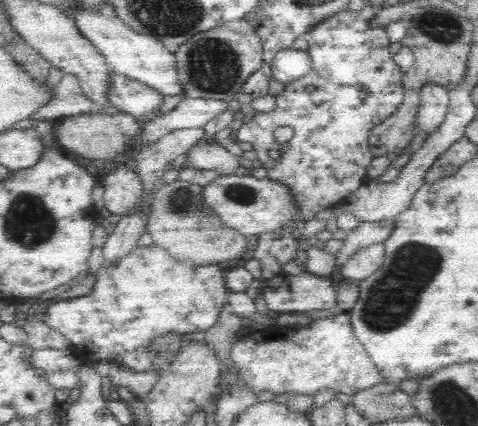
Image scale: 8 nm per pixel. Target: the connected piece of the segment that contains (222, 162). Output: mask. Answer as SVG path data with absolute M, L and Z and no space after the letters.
M199 139L195 143L186 157L186 163L190 163L191 168L202 170L215 170L222 176L235 174L239 166L239 160L219 143L208 143Z

